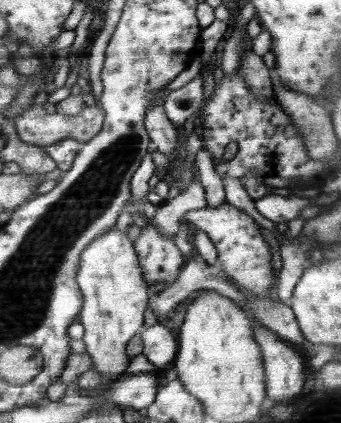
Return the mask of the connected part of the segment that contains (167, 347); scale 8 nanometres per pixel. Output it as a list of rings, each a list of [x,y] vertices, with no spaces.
[[[159,322],[139,330],[139,336],[142,337],[144,343],[144,350],[141,353],[158,370],[165,368],[165,365],[169,365],[175,359],[177,341],[175,341],[173,334]]]

